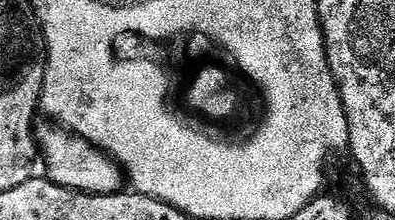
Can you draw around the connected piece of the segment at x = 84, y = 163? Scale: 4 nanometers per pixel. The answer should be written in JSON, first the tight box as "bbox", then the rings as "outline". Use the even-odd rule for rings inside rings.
{"bbox":[36,125,123,195],"outline":[[[48,125],[36,132],[39,155],[45,159],[44,174],[53,183],[72,191],[86,191],[88,195],[116,195],[122,190],[123,171],[109,155],[84,137],[60,126]]]}

